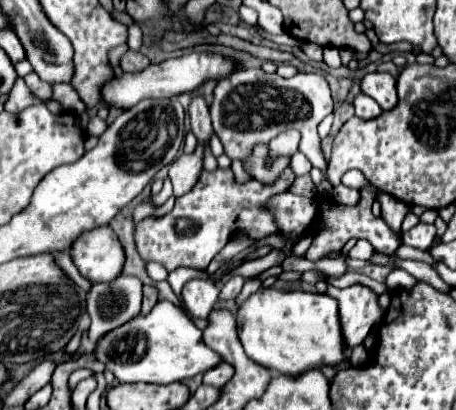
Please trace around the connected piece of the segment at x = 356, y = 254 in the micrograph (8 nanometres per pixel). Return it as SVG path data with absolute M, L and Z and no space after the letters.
M360 239L350 250L348 256L353 259L369 260L373 252L375 252L375 250L372 245L367 240Z

